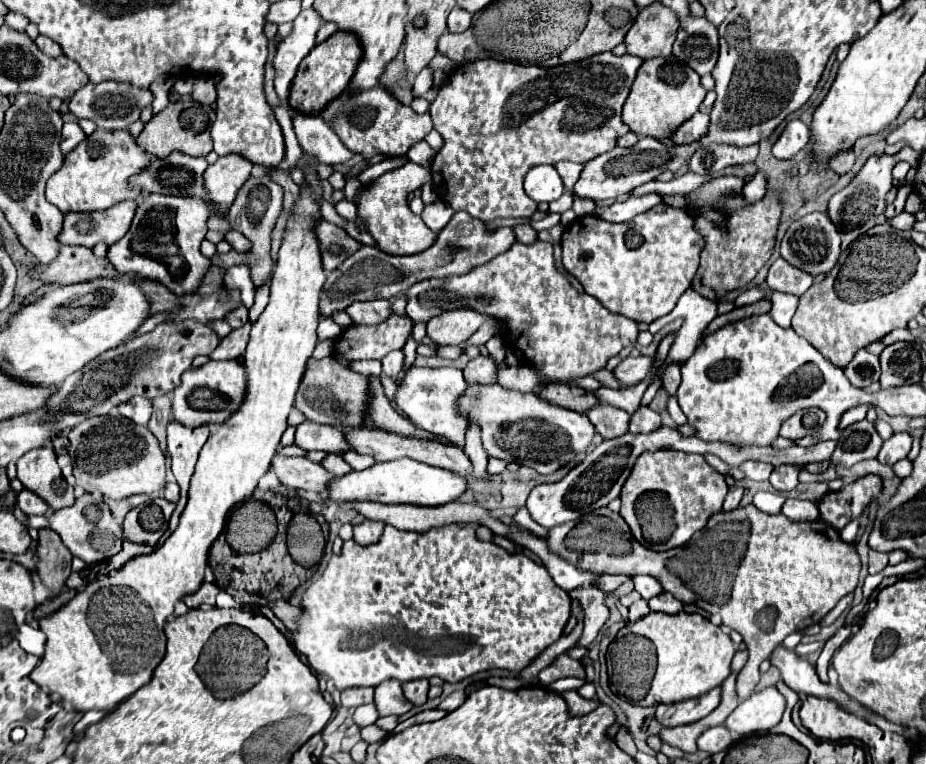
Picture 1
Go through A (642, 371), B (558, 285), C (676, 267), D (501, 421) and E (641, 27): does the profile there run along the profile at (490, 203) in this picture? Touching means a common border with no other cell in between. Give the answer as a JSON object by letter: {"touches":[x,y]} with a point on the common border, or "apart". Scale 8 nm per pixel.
{"A":"apart","B":"apart","C":"apart","D":"apart","E":{"touches":[635,55]}}

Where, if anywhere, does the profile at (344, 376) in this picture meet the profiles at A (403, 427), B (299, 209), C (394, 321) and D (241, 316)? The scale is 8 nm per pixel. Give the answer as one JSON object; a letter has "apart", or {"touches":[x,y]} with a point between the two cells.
{"A":{"touches":[370,399]},"B":{"touches":[299,382]},"C":{"touches":[339,363]},"D":"apart"}

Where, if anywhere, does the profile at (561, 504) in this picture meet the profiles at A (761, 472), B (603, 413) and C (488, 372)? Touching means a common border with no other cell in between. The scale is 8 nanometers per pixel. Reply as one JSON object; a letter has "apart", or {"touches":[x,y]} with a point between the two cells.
{"A":{"touches":[757,460]},"B":{"touches":[617,436]},"C":"apart"}

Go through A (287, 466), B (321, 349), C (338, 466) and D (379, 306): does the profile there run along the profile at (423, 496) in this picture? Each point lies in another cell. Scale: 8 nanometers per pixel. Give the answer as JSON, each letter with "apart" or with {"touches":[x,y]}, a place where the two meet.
{"A":{"touches":[328,485]},"B":"apart","C":{"touches":[344,475]},"D":"apart"}

